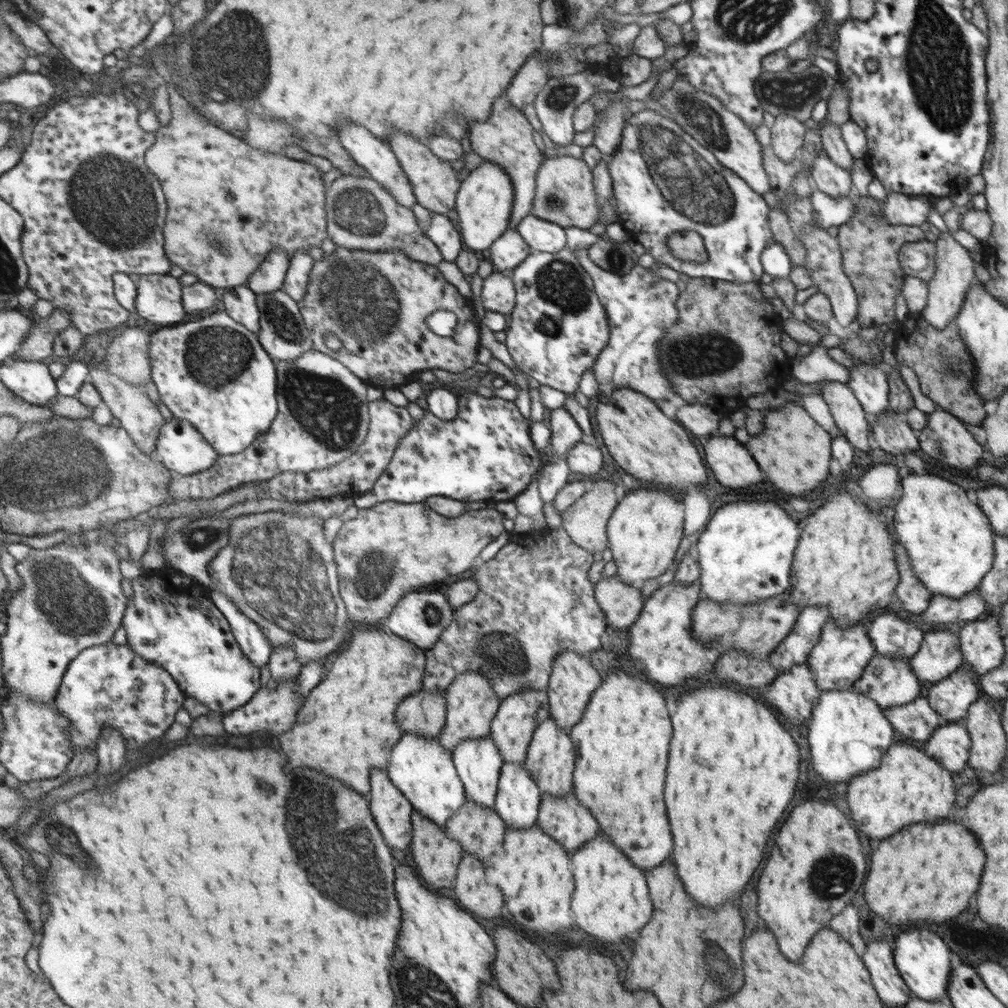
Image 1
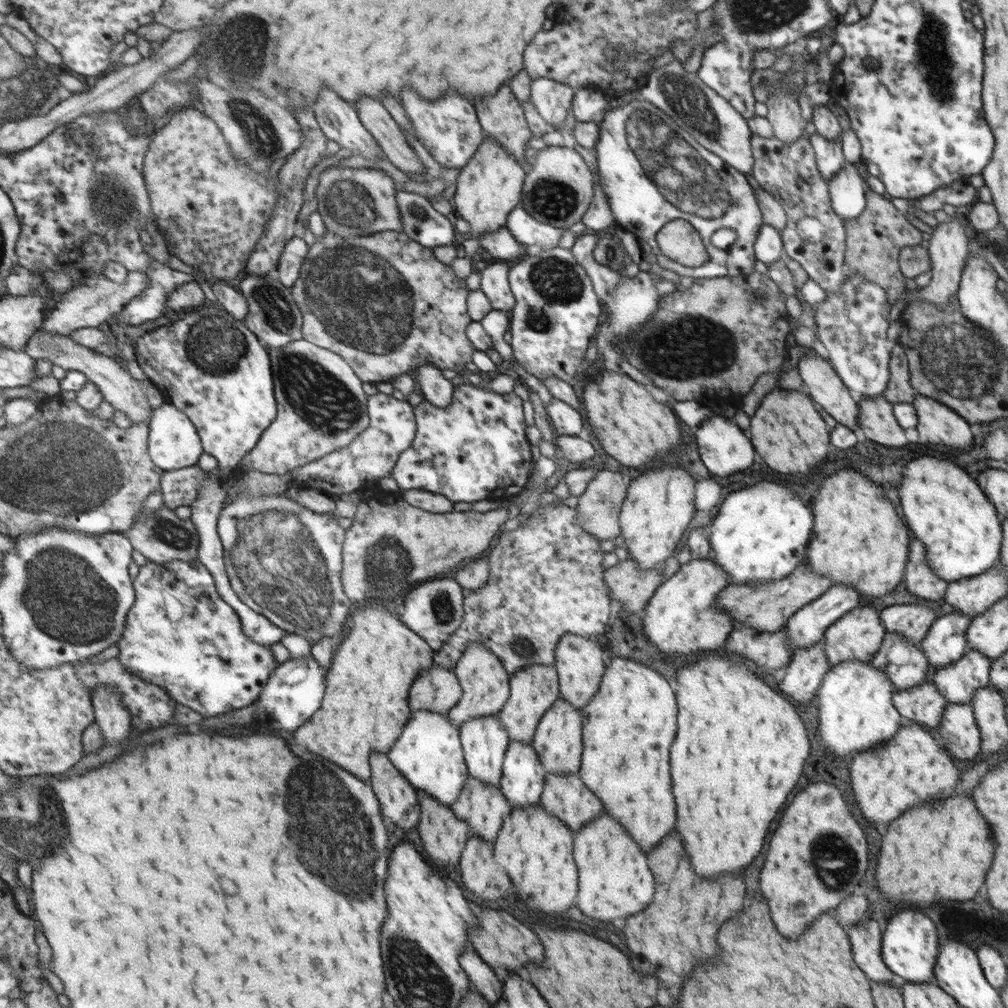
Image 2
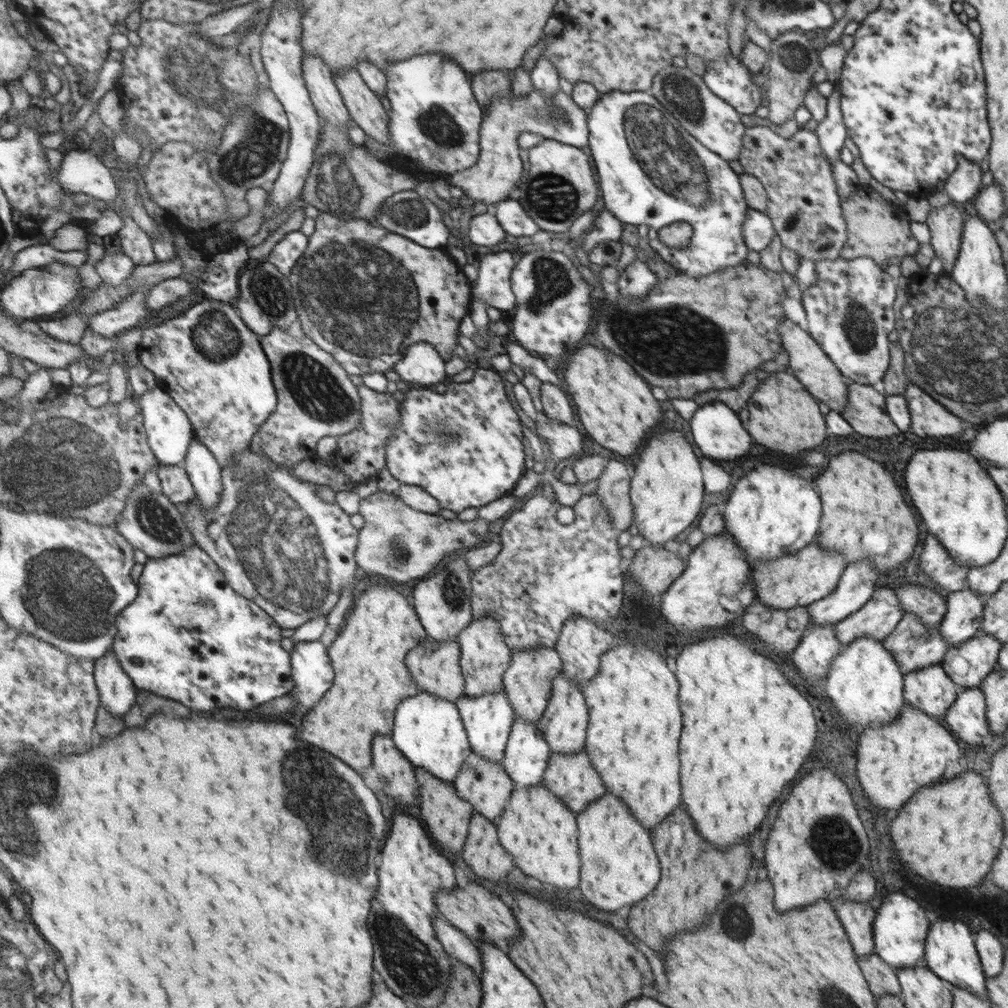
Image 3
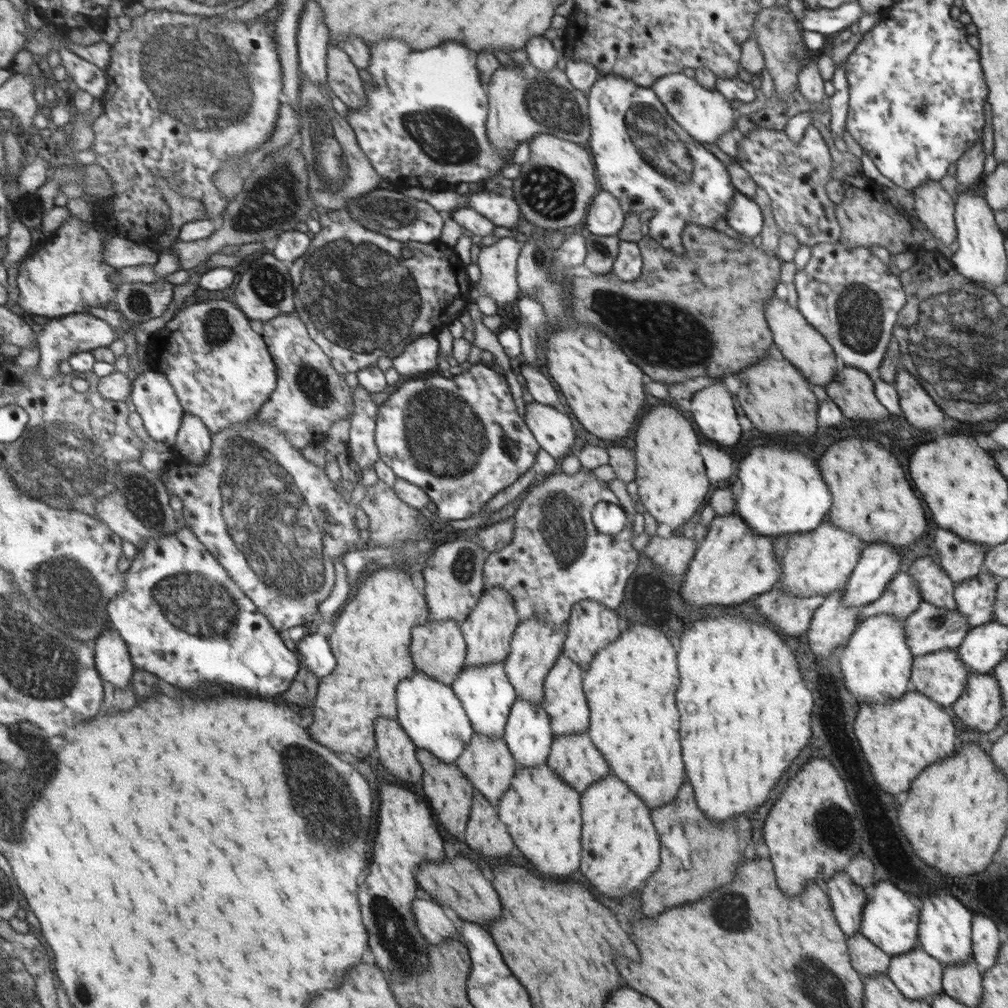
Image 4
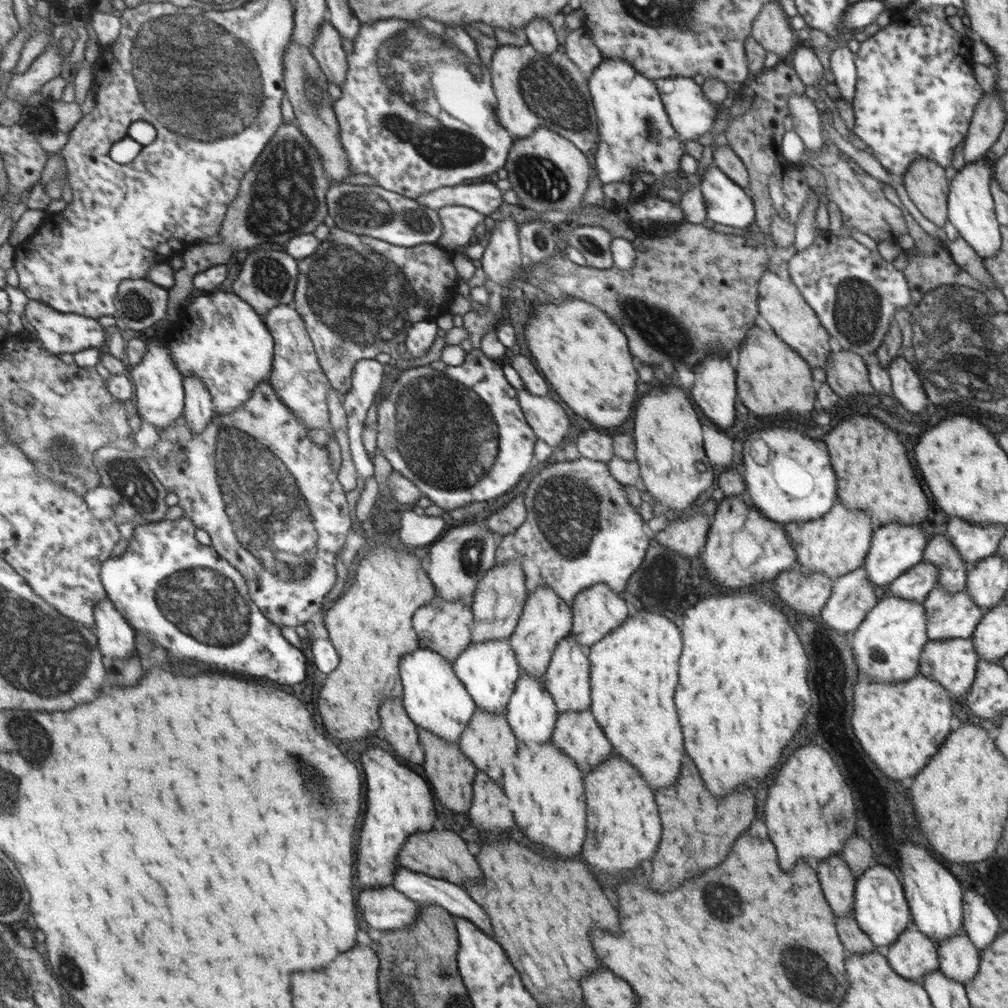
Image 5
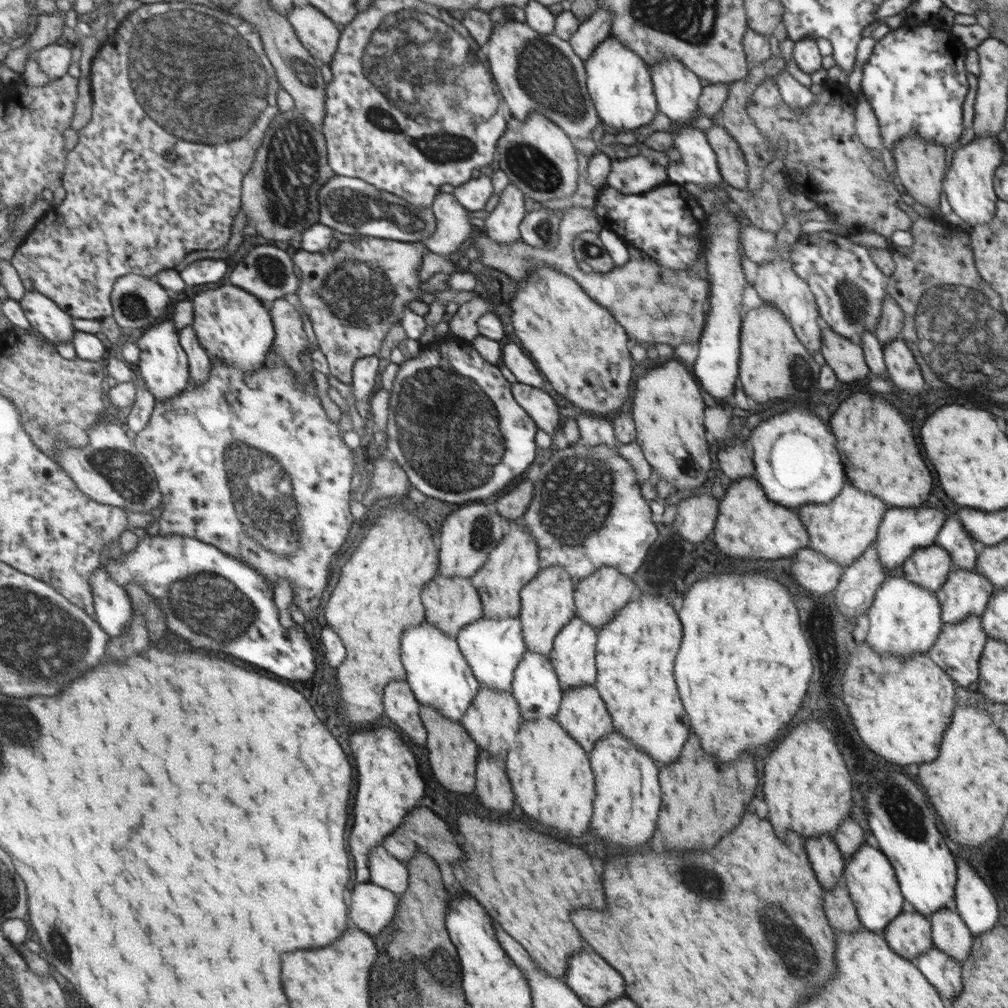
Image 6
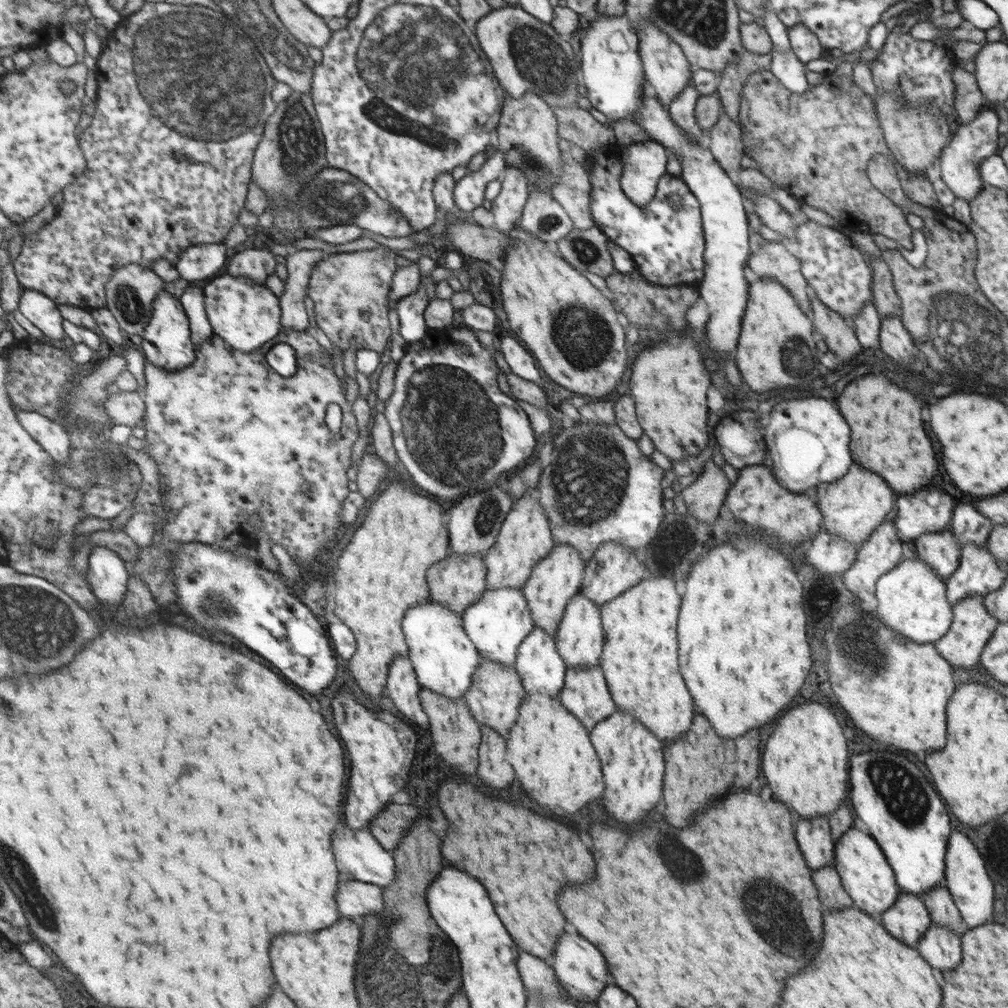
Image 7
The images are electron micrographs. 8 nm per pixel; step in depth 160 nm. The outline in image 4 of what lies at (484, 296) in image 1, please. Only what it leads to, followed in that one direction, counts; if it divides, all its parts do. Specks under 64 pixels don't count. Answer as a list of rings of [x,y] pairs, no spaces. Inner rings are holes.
[[[511,237],[498,238],[489,246],[480,247],[477,266],[479,280],[471,283],[472,302],[481,295],[490,296],[496,306],[509,306],[520,292],[516,281],[516,260],[523,242]]]

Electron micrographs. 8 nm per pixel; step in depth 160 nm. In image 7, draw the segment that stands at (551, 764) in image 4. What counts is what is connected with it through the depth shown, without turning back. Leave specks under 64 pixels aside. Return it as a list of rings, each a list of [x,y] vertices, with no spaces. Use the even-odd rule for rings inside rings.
[[[599,666],[569,667],[559,700],[587,730],[615,712],[615,704]]]

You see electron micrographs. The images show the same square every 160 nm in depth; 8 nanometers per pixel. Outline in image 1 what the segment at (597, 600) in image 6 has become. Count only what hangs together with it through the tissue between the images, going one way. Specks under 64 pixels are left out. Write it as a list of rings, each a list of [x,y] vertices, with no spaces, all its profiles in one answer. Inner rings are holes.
[[[569,649],[557,656],[546,688],[548,689],[550,717],[558,724],[560,729],[569,732],[569,728],[578,722],[585,710],[585,704],[590,699],[590,694],[599,686],[599,680],[601,678],[597,674],[597,670],[589,664],[588,657]]]

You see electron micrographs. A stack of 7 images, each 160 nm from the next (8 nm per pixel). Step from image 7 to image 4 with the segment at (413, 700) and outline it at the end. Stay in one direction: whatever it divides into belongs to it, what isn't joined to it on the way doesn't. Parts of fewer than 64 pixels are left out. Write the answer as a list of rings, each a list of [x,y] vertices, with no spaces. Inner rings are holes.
[[[379,718],[376,724],[379,760],[387,772],[401,784],[415,784],[422,776],[422,768],[415,760],[414,741],[407,736],[399,719]]]

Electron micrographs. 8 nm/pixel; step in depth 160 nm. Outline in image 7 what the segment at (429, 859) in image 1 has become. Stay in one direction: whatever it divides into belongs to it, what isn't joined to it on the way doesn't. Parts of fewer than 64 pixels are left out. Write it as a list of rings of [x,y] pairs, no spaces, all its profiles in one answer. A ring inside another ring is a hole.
[[[419,688],[419,700],[422,709],[429,717],[429,731],[434,742],[433,748],[444,764],[457,770],[463,776],[469,776],[478,768],[478,748],[481,746],[481,726],[471,716],[470,708],[462,698],[450,699],[446,696]]]

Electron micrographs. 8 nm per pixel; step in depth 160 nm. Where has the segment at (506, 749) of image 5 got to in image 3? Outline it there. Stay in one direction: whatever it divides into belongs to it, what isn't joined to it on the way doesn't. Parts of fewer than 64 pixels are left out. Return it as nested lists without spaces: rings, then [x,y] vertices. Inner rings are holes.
[[[473,752],[463,761],[453,780],[455,792],[473,808],[473,814],[485,817],[491,824],[501,816],[505,803],[509,800],[513,781],[502,767],[502,762],[494,763]]]

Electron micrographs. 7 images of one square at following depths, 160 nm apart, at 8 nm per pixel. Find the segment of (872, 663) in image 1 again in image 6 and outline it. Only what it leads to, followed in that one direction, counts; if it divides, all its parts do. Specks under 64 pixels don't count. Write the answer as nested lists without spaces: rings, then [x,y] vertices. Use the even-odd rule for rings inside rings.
[[[973,569],[948,572],[945,582],[934,592],[942,607],[943,626],[961,622],[969,616],[981,616],[993,594],[992,584]]]

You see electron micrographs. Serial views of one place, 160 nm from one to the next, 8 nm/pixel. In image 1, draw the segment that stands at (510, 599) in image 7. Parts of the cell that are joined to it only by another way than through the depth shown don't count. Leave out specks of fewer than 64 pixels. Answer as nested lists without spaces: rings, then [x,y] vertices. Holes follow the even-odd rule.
[[[489,736],[465,739],[452,751],[452,761],[467,799],[480,807],[494,808],[502,755]]]

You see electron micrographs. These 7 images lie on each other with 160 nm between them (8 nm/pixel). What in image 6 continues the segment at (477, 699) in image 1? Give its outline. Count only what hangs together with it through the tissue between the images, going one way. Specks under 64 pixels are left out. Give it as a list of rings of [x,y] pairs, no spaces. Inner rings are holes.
[[[521,518],[507,520],[507,534],[489,552],[488,559],[470,576],[471,584],[481,597],[482,617],[506,619],[518,617],[521,611],[521,590],[541,570],[538,559],[538,545],[530,532],[523,526]]]

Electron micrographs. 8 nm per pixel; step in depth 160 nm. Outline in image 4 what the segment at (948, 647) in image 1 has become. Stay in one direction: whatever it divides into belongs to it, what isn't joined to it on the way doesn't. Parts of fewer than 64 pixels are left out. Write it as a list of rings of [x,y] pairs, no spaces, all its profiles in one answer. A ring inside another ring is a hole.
[[[981,570],[975,576],[954,585],[955,606],[967,619],[968,630],[992,619],[998,579]]]

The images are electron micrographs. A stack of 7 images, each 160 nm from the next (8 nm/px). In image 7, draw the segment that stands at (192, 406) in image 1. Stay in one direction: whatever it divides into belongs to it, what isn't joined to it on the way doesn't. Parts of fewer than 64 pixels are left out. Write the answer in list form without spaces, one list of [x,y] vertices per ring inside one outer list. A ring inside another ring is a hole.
[[[228,272],[215,277],[204,287],[204,291],[213,334],[221,336],[231,348],[251,354],[282,334],[282,300],[267,285],[259,284],[249,277],[236,277]]]

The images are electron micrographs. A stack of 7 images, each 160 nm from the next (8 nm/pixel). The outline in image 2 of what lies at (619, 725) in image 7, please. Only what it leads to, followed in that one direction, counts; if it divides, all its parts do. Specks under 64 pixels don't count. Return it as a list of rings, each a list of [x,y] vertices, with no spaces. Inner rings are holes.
[[[599,814],[591,822],[595,824],[579,828],[574,839],[574,859],[579,868],[577,908],[585,916],[601,922],[635,915],[651,902],[655,890],[653,876],[645,864],[645,854],[631,840],[630,833],[609,814]]]

